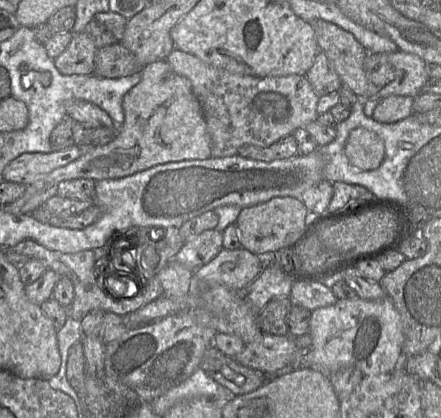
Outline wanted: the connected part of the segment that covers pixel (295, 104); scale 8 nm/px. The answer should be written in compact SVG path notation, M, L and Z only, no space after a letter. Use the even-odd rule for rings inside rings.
M174 49L166 60L175 73L188 78L192 84L211 137L212 157L237 155L239 148L246 144L268 147L317 120L320 97L306 75L257 77L234 74L178 49Z

